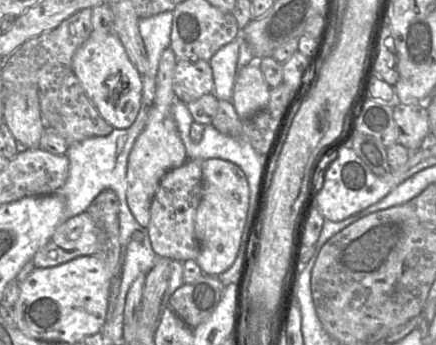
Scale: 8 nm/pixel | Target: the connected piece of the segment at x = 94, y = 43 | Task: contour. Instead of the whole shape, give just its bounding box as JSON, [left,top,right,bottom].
[72,31,143,129]

